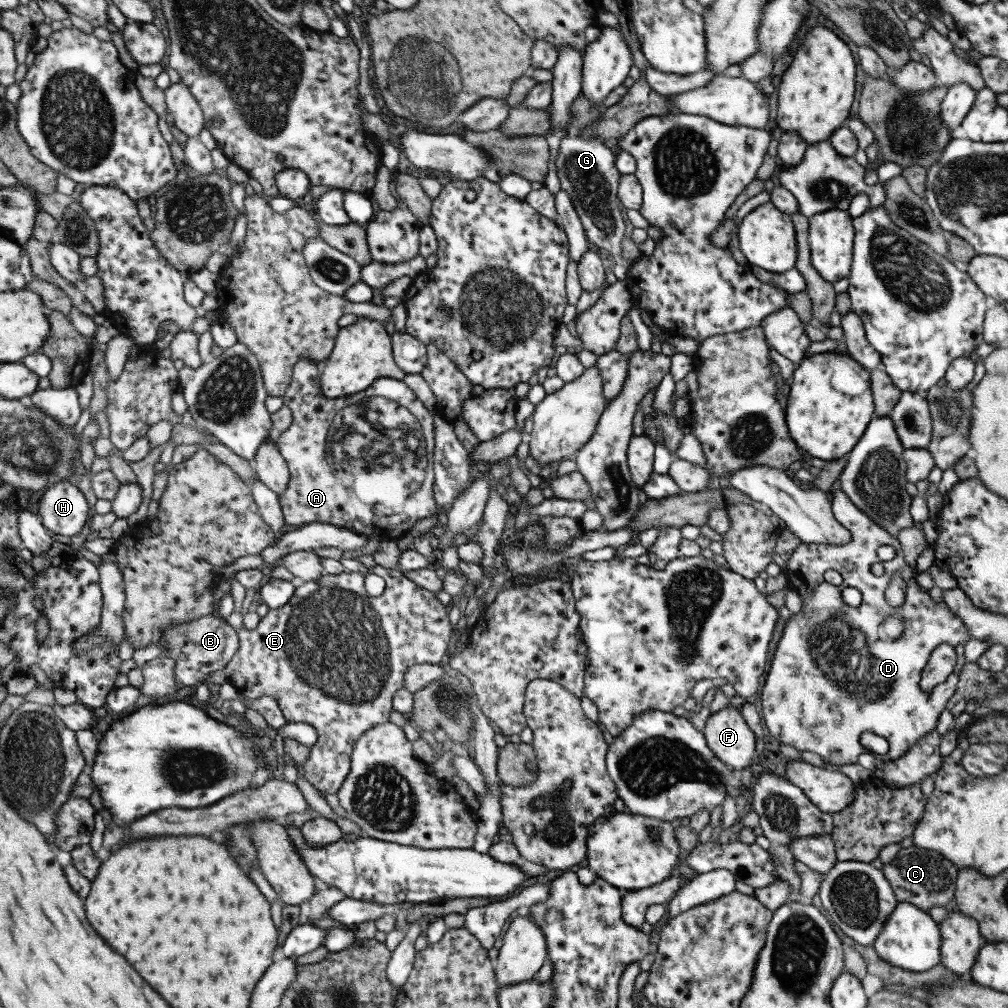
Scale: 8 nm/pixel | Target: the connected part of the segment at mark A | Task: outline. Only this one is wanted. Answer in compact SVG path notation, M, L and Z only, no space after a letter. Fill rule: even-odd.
M299 358L292 366L290 383L287 385L283 396L282 404L291 412L291 425L282 433L275 434L275 446L281 456L285 459L289 473L289 482L286 488L278 496L281 515L287 529L298 528L309 523L330 524L345 530L353 530L356 533L376 536L379 541L397 540L411 527L417 520L432 516L436 512L435 500L433 500L432 484L433 471L431 468L431 458L433 454L433 422L432 416L425 409L415 394L403 383L403 381L393 378L375 378L373 384L361 392L351 394L343 398L325 398L320 391L319 372L316 363L309 358Z

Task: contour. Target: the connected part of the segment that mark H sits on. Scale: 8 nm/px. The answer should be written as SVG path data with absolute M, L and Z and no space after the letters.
M63 480L42 492L37 515L41 524L59 536L75 536L81 532L87 518L87 500L76 486Z

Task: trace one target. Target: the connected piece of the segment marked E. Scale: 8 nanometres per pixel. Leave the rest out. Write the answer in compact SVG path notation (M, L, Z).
M370 569L368 572L376 571L381 575L385 585L383 592L377 596L369 596L363 589L363 578L365 574L356 572L340 572L339 574L325 574L319 576L317 580L309 580L303 582L293 590L293 596L285 602L283 606L277 609L269 610L267 614L259 620L259 623L253 630L246 630L242 627L237 630L238 648L237 653L229 660L223 668L225 673L225 683L229 683L239 695L245 699L255 700L261 696L271 696L286 721L305 723L315 729L317 732L317 740L310 747L307 761L303 764L303 780L308 782L322 796L326 794L335 794L341 783L344 781L346 774L350 769L350 753L352 752L354 742L359 738L361 733L373 725L387 721L389 712L391 712L391 700L397 693L397 690L403 689L404 675L409 666L417 664L440 664L441 658L447 651L450 633L454 631L448 622L447 605L443 605L436 597L434 592L429 592L416 585L409 578L405 577L401 571L395 569Z

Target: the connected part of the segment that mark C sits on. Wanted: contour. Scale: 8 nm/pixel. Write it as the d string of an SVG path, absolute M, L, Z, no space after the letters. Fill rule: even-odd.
M915 845L900 848L891 862L882 864L880 871L890 884L897 902L913 904L926 913L935 906L952 908L956 868L935 850L925 850Z

